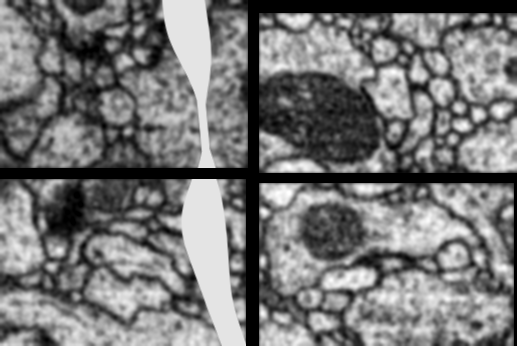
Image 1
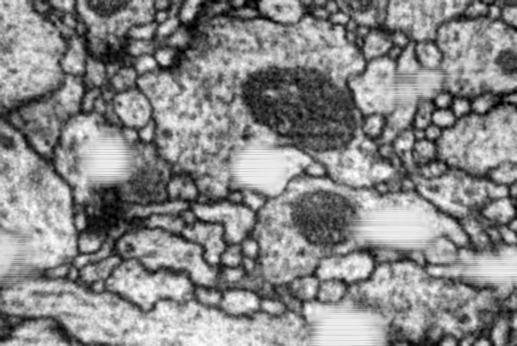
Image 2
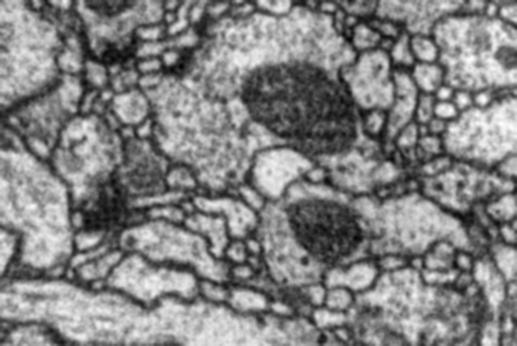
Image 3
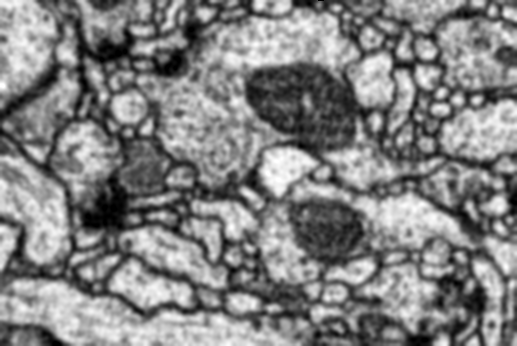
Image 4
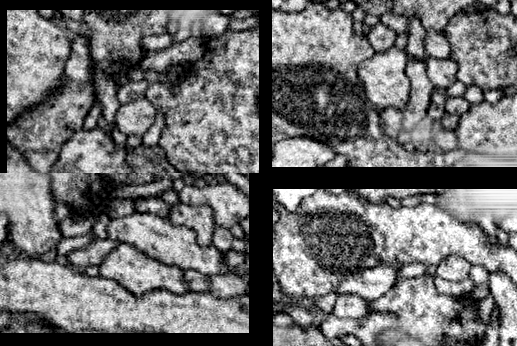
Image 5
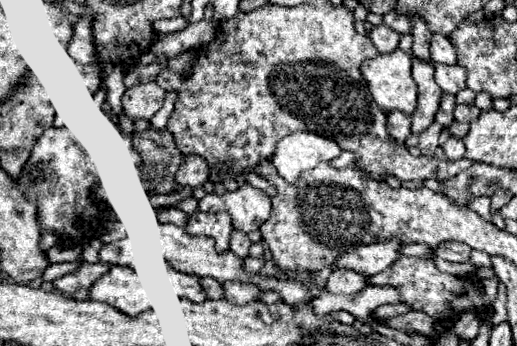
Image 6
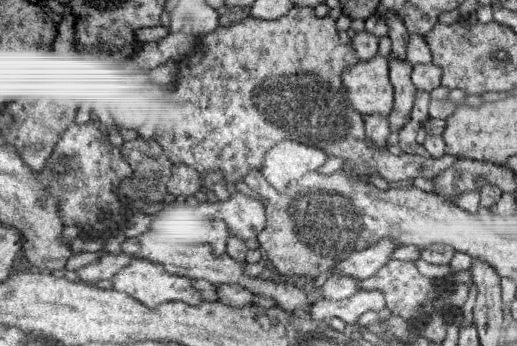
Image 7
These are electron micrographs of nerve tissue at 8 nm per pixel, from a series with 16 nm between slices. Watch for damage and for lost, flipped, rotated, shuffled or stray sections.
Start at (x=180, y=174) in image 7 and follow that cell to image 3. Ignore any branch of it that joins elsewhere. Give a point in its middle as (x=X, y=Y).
(x=178, y=178)

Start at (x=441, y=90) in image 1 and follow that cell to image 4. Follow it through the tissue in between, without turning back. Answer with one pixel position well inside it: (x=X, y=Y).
(x=429, y=77)

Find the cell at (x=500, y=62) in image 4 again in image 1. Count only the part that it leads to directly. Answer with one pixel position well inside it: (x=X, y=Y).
(x=488, y=64)

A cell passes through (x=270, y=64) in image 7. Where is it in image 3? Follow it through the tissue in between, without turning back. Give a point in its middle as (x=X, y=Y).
(x=253, y=82)

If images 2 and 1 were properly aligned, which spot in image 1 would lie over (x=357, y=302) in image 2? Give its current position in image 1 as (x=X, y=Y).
(x=364, y=311)

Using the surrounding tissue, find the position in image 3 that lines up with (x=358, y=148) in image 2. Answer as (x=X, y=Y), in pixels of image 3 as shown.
(x=359, y=150)

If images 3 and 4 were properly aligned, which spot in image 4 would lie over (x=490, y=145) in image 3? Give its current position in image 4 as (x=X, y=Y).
(x=481, y=145)

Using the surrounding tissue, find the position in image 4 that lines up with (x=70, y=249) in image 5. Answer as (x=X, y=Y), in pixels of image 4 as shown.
(x=80, y=262)

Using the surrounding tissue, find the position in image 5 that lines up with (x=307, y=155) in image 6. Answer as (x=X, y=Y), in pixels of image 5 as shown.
(x=304, y=159)

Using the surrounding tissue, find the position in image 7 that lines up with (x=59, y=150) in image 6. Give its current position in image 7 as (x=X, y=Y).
(x=83, y=146)

